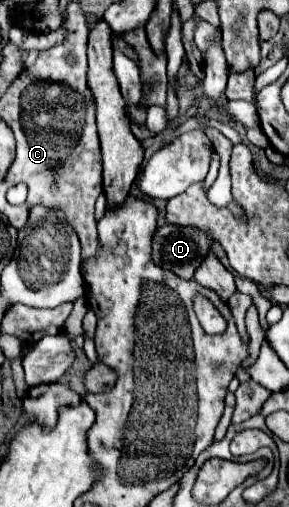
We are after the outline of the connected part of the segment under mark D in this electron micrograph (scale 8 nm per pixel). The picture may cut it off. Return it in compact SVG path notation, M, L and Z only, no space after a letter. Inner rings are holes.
M163 225L153 233L151 259L181 279L193 279L201 259L211 251L211 243L211 235L205 235L197 227Z

